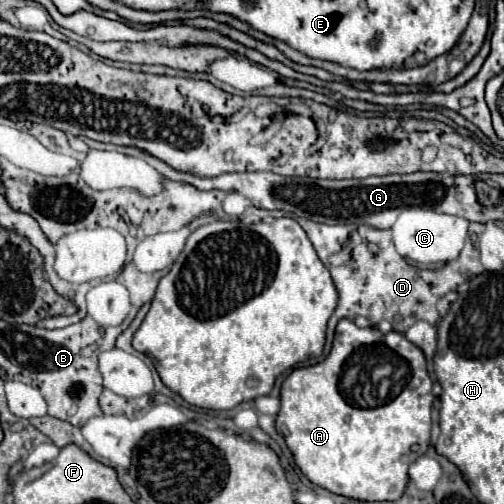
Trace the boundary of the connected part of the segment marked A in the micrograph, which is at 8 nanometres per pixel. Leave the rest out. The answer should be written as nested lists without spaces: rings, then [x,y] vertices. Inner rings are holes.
[[[341,319],[335,331],[335,341],[331,347],[331,353],[327,355],[325,361],[313,365],[313,367],[299,367],[293,369],[291,375],[283,381],[281,385],[281,411],[277,415],[277,431],[285,437],[287,447],[291,449],[295,463],[299,465],[299,469],[319,487],[337,493],[337,495],[345,495],[345,497],[353,497],[353,499],[361,499],[361,501],[395,501],[405,493],[405,487],[409,483],[409,463],[413,461],[415,453],[411,453],[411,445],[417,443],[419,445],[419,453],[423,455],[429,447],[431,441],[431,409],[433,409],[433,381],[429,377],[427,371],[427,361],[425,355],[421,353],[421,349],[417,349],[417,345],[413,345],[411,341],[407,341],[407,337],[403,333],[397,331],[389,331],[389,333],[381,333],[375,327],[357,327],[351,319]]]

